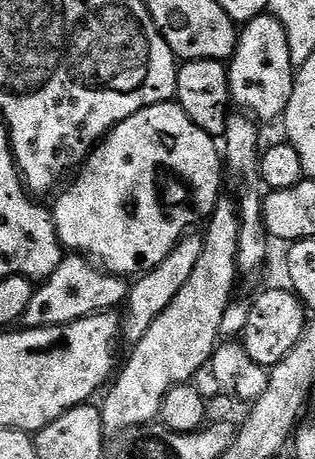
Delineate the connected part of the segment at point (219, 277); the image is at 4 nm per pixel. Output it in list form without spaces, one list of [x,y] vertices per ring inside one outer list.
[[[219,199],[212,210],[209,219],[205,221],[204,235],[202,236],[202,249],[200,250],[200,260],[196,262],[196,268],[192,270],[192,278],[184,282],[184,290],[172,298],[172,302],[148,326],[148,334],[140,338],[133,345],[130,357],[121,365],[120,371],[113,377],[112,383],[105,389],[100,400],[102,410],[102,429],[107,437],[112,437],[118,432],[123,432],[129,428],[135,428],[141,424],[149,424],[159,419],[162,411],[162,402],[172,389],[180,384],[190,384],[193,376],[201,368],[205,369],[210,363],[211,356],[214,355],[216,345],[219,343],[220,322],[225,310],[231,304],[234,295],[234,278],[238,276],[238,204],[235,201]]]

